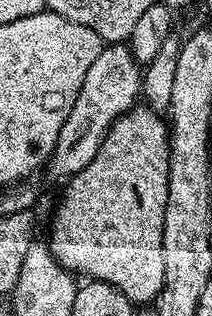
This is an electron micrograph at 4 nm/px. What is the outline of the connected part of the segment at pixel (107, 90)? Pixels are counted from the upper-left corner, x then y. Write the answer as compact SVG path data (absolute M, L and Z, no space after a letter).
M127 42L107 44L86 72L86 81L82 81L82 89L78 89L78 97L74 100L74 109L70 109L58 133L56 148L46 164L46 171L59 181L67 181L86 169L116 118L137 106L141 95L142 67L132 56Z

